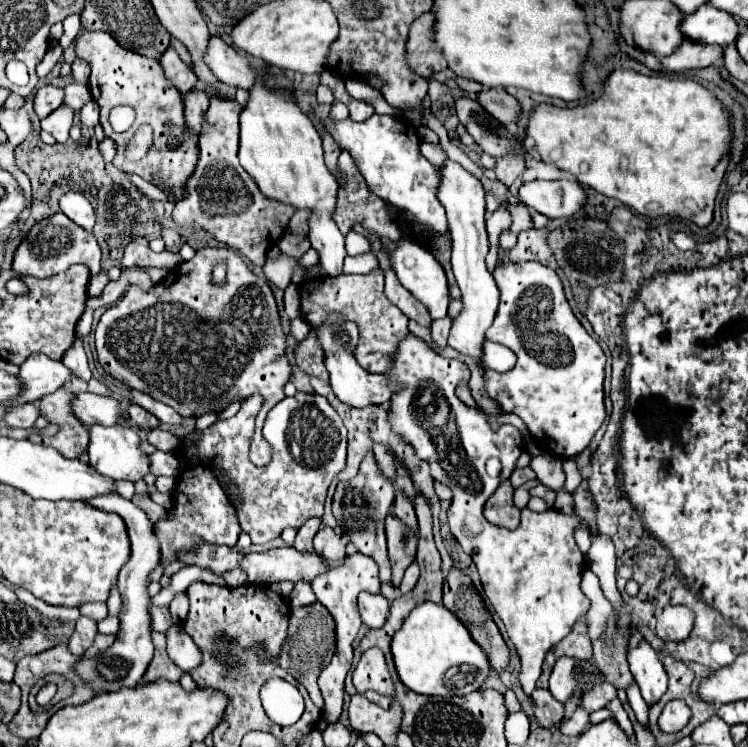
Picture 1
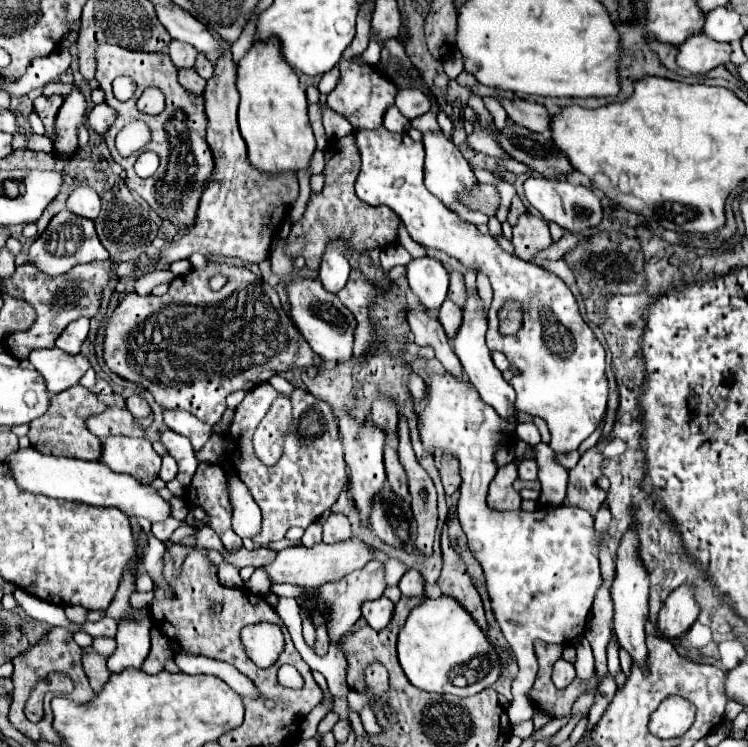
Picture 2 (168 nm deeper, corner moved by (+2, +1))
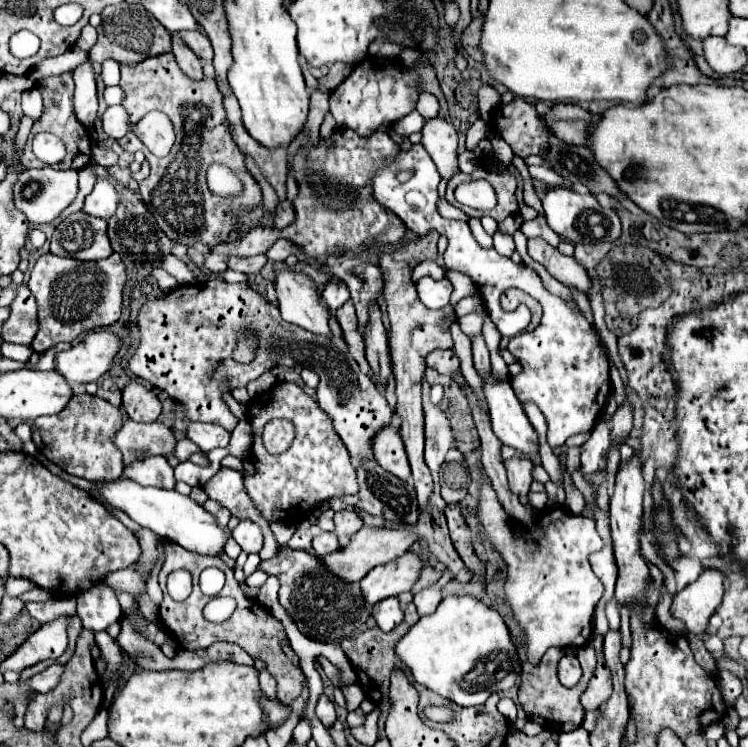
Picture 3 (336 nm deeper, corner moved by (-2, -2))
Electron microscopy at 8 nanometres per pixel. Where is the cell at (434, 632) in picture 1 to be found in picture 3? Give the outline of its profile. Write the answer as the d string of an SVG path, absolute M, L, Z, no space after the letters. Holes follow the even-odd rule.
M445 597L437 611L431 615L421 617L413 629L409 629L395 649L399 661L413 673L413 679L427 687L429 691L461 705L481 705L493 691L507 691L515 685L517 677L517 651L509 639L507 625L503 617L477 601L475 597ZM495 651L495 673L491 675L491 689L489 685L485 691L465 691L461 689L461 681L475 665Z

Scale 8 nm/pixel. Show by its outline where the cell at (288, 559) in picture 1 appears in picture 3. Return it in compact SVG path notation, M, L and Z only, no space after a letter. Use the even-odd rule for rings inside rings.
M363 527L361 531L357 531L351 537L351 543L345 549L337 549L333 553L327 553L323 557L319 557L319 561L327 567L329 573L333 573L335 577L347 581L347 583L355 583L359 581L365 573L369 573L373 567L377 565L385 565L393 559L397 559L399 555L403 555L413 541L417 541L417 535L411 531L395 531L395 529L369 529Z

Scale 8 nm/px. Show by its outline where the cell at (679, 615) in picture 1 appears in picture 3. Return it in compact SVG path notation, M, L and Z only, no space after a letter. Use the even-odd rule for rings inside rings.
M703 571L697 581L693 581L691 585L687 585L685 589L681 589L675 597L673 597L673 605L671 605L671 615L679 621L685 623L685 637L691 645L691 651L695 655L695 661L705 667L707 671L717 671L717 663L713 661L713 657L709 655L709 651L705 649L705 643L703 639L699 637L701 633L705 633L705 627L709 623L709 617L715 613L715 609L721 605L721 597L723 597L723 591L725 591L725 577L721 575L721 571Z

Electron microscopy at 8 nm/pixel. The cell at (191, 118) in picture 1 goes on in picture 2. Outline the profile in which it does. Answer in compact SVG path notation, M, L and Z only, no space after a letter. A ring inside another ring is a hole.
M195 68L179 70L179 82L193 94L203 94L203 90L205 90L205 80L195 72Z

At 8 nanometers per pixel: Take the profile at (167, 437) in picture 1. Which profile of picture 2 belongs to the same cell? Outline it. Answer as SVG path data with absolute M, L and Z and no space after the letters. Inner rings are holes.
M171 430L163 432L161 442L165 444L165 448L169 450L169 454L177 460L178 473L175 479L167 482L166 487L175 494L175 496L183 496L191 484L191 478L197 470L197 460L193 454L193 446L189 444L189 440L185 436L179 436Z

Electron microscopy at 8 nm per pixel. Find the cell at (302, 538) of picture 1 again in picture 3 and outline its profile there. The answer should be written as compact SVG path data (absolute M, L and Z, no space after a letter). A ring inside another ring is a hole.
M319 533L315 539L313 539L313 551L317 555L327 555L331 551L337 551L339 549L339 541L333 533Z

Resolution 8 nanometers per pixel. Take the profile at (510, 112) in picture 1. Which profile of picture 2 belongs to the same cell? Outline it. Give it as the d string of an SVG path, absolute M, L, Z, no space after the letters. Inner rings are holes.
M499 100L503 104L503 108L507 110L509 118L515 124L521 124L533 132L547 132L551 128L551 112L535 102L527 102L527 100Z

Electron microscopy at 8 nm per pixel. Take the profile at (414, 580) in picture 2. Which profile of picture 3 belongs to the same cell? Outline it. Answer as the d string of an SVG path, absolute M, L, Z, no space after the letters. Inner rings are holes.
M437 563L435 565L435 569L443 572L443 577L437 581L437 583L433 583L431 587L425 587L423 591L419 591L415 597L413 597L413 603L415 603L415 607L417 607L417 611L419 611L419 615L429 615L429 613L433 613L435 609L437 609L437 605L441 603L441 599L443 599L443 595L441 595L441 589L447 585L447 581L449 581L449 577L446 574L447 569L443 563Z

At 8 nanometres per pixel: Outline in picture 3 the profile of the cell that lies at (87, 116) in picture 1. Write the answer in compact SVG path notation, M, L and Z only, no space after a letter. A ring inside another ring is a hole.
M121 105L107 107L101 121L103 121L103 131L113 139L125 137L125 133L131 129L131 123L127 119L127 111Z

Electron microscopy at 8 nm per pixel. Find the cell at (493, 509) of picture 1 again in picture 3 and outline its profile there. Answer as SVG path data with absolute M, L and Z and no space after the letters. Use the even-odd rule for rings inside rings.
M513 457L513 459L505 461L505 467L507 467L507 477L509 477L511 493L515 493L517 497L527 495L529 493L529 485L531 485L533 461Z

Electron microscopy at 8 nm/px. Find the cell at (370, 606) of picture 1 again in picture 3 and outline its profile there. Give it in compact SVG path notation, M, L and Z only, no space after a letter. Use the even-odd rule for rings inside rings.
M389 597L389 599L383 599L379 601L375 607L373 607L373 613L371 613L377 621L377 627L381 631L391 631L393 627L397 627L401 621L403 621L403 611L399 607L399 601L397 597Z

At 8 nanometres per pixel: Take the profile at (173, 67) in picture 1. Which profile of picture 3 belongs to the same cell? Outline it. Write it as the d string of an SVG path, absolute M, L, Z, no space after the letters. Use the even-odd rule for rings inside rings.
M181 31L179 33L181 35L181 39L183 39L183 43L199 57L199 59L205 59L205 61L211 61L213 59L213 47L211 47L211 43L209 43L209 39L203 35L203 33L199 33L199 31Z

